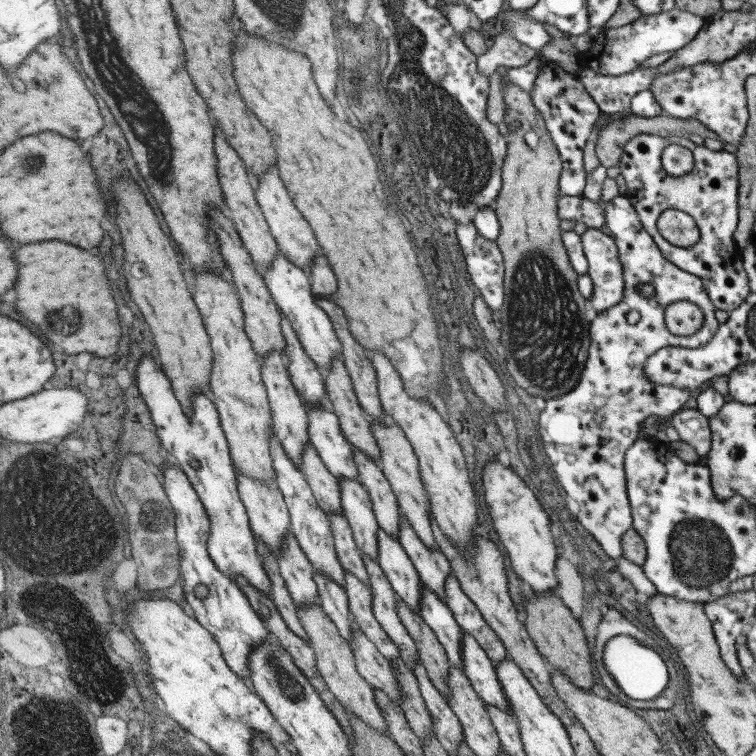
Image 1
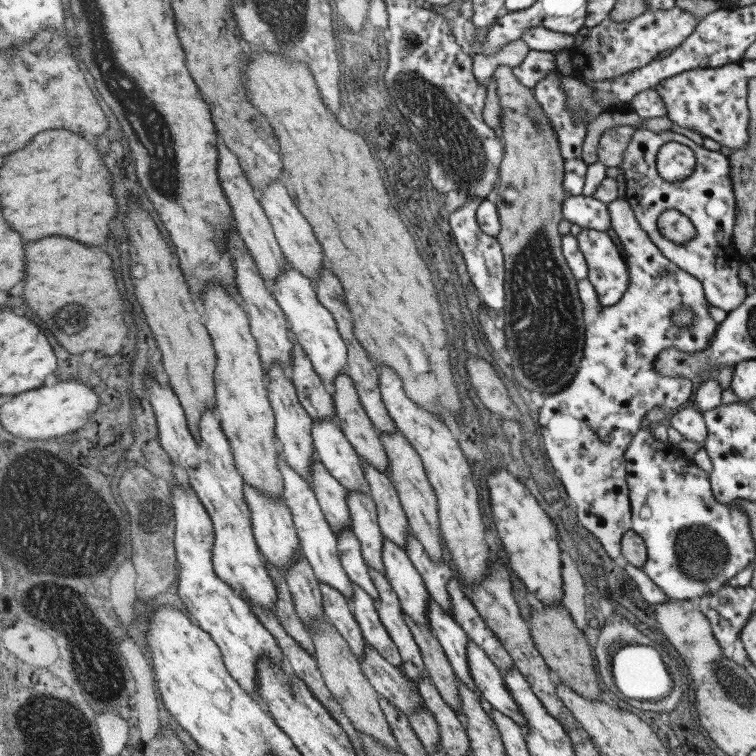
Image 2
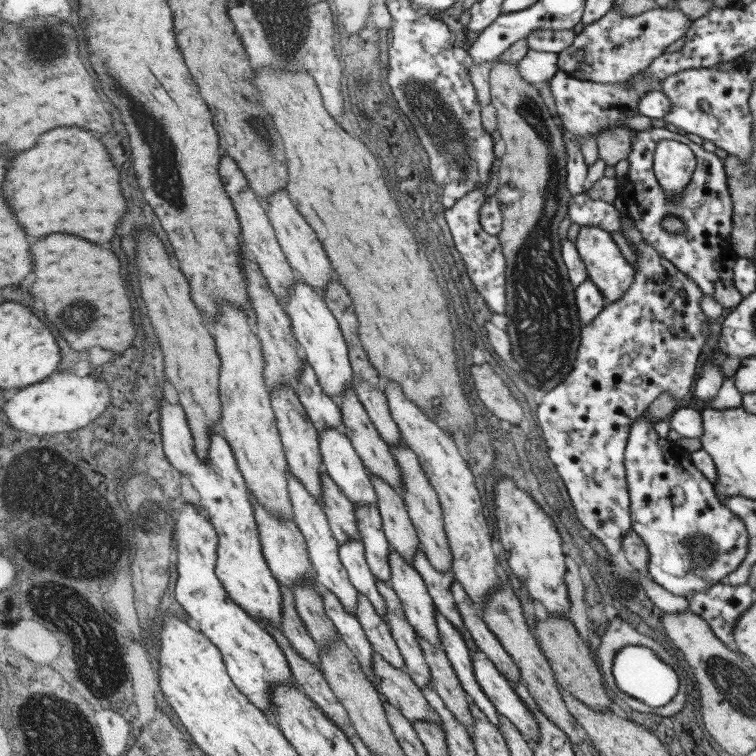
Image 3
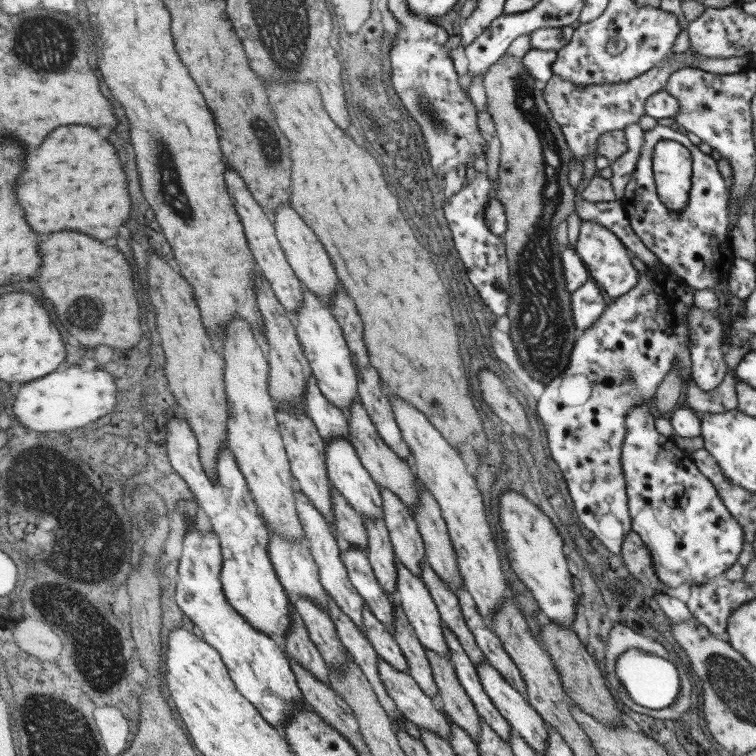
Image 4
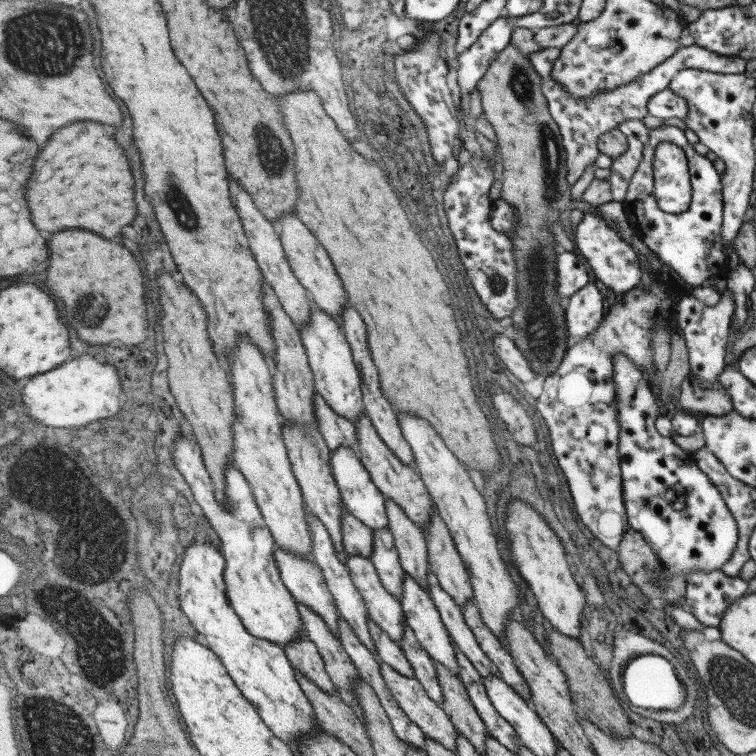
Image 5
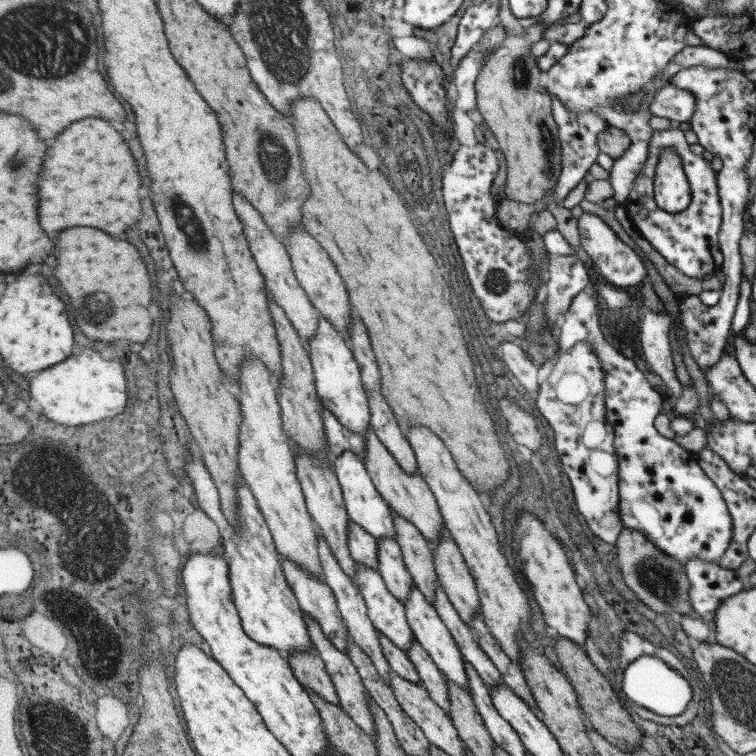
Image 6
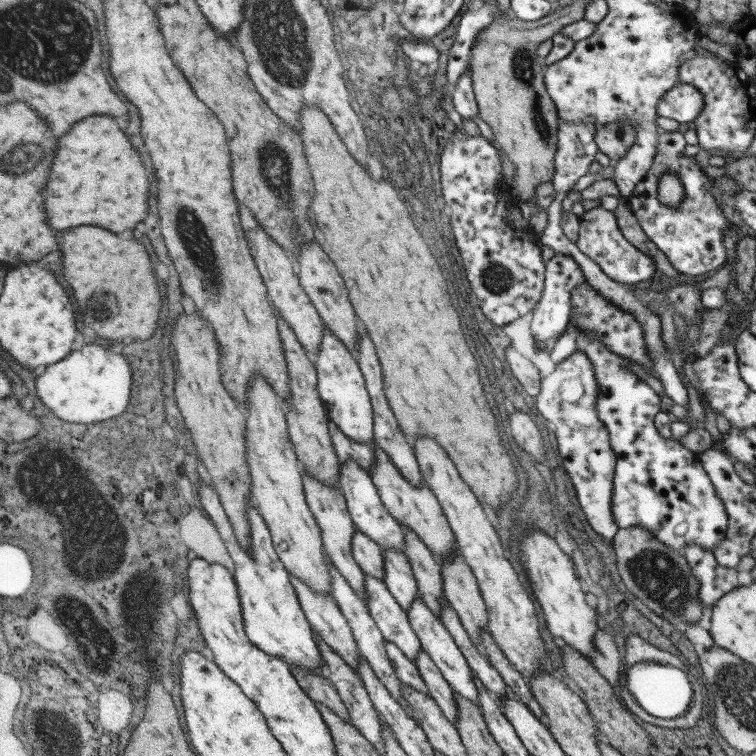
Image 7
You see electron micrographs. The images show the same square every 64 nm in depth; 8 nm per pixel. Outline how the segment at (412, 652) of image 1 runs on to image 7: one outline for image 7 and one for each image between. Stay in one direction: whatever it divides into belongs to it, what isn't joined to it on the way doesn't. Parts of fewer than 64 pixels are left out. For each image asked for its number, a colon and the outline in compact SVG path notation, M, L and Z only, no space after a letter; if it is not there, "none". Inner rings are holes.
2: M369 568L369 574L375 582L375 586L379 588L379 602L377 602L377 608L379 608L379 616L381 616L381 622L387 626L389 634L391 634L391 640L395 642L399 654L401 654L401 664L405 668L405 676L411 680L411 682L419 682L421 678L425 678L425 664L423 664L423 658L421 658L421 652L419 652L419 646L417 642L413 640L413 634L409 630L409 626L405 624L403 620L403 608L399 604L399 598L397 594L393 592L387 576L383 576L379 570L375 568Z
3: M377 580L377 588L383 594L387 602L387 618L385 622L391 626L391 638L395 640L399 654L403 656L403 672L409 674L409 678L419 686L429 686L431 684L431 672L429 664L425 662L425 656L417 644L417 632L415 628L407 622L405 612L401 608L401 602L391 586L387 586L383 580Z
4: M387 592L387 596L391 598L391 606L393 606L393 638L399 644L403 658L407 660L407 674L417 682L417 686L431 700L437 700L437 686L433 682L433 674L431 674L425 648L419 644L419 638L413 626L407 622L407 616L403 608L399 606L397 596L393 592Z
5: M403 620L403 638L401 638L401 642L399 642L399 648L403 650L407 662L411 664L413 674L415 674L415 680L425 688L427 696L441 706L441 702L443 702L443 692L441 692L441 686L439 686L439 682L437 682L437 672L435 672L433 660L431 660L431 656L419 646L419 640L415 638L415 632L409 628L409 624L407 624L405 620Z
6: M411 642L409 650L405 652L411 660L413 668L419 674L419 680L423 682L423 688L429 692L429 698L449 714L449 696L447 696L447 684L443 678L443 672L437 668L437 664L429 658L429 654L421 648L419 642Z
7: M419 650L413 664L417 666L419 676L423 678L429 696L435 700L435 704L441 708L441 712L447 716L447 720L455 724L455 720L457 720L457 706L455 706L455 700L453 700L453 692L451 692L449 682L445 682L443 674L433 664L433 660L427 656L427 652Z

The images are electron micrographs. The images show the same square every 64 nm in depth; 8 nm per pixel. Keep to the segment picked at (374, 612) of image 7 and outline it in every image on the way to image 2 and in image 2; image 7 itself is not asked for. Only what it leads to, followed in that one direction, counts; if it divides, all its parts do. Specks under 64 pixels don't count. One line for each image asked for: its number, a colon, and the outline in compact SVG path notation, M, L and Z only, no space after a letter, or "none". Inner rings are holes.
2: M343 530L339 534L339 554L345 570L349 572L353 584L365 588L377 602L379 602L379 588L375 586L371 574L369 574L369 562L365 560L361 540L353 530Z
3: M347 540L343 546L341 546L341 560L351 576L351 582L353 586L361 592L361 594L367 594L369 600L375 604L377 612L387 618L387 602L383 598L383 594L379 592L377 588L377 578L375 574L371 572L371 566L367 562L367 548L365 548L365 542L361 540Z
4: M353 548L347 552L341 552L341 556L343 556L343 562L349 570L353 586L361 592L361 596L371 606L371 610L377 614L377 618L387 624L389 632L393 632L391 598L387 596L385 588L379 584L379 580L375 576L373 564L369 560L369 552L363 548Z
5: M349 556L347 566L351 568L355 588L359 588L369 606L367 612L371 620L381 624L381 628L389 632L391 640L399 646L403 638L403 608L399 604L399 598L395 598L387 588L383 588L373 560L363 556Z
6: M357 564L357 566L359 568L357 568L355 584L357 588L361 588L367 600L369 616L373 618L375 628L385 636L389 636L397 648L407 652L413 642L413 630L407 624L405 606L391 594L383 576L377 570L367 568L365 564Z

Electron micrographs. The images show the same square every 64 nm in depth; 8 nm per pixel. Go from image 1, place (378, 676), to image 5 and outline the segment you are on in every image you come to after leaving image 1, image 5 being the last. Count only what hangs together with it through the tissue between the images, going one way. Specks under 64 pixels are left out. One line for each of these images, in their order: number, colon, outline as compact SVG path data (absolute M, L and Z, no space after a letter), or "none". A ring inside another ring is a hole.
2: M367 644L365 658L363 662L363 672L375 686L375 690L381 692L383 698L391 700L395 708L399 708L403 714L415 714L423 706L423 698L417 690L417 684L405 678L397 666L393 666L373 644Z
3: M383 654L373 656L375 680L379 682L381 692L389 698L391 706L395 706L409 722L433 722L443 730L443 724L437 712L429 706L419 686L405 674L403 670L391 666Z
4: M379 658L379 674L395 708L405 716L407 722L413 722L415 728L431 730L447 742L451 740L447 718L435 706L435 700L431 700L409 674L395 670L385 658Z
5: M387 662L381 664L381 672L387 680L387 686L391 688L391 696L395 698L397 706L413 724L417 724L419 732L425 738L431 738L443 744L447 750L455 752L457 732L443 708L427 696L425 688L415 678L407 678L395 672Z

